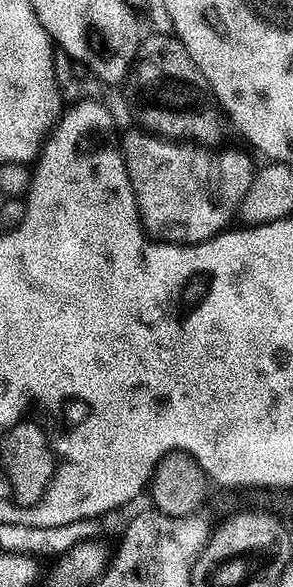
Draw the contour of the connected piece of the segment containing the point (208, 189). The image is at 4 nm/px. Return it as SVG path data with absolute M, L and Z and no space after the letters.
M141 128L133 129L123 138L121 135L120 149L138 205L138 219L151 239L179 244L203 242L221 234L235 221L256 173L248 155L226 150L215 160L210 174L209 149L155 138Z

